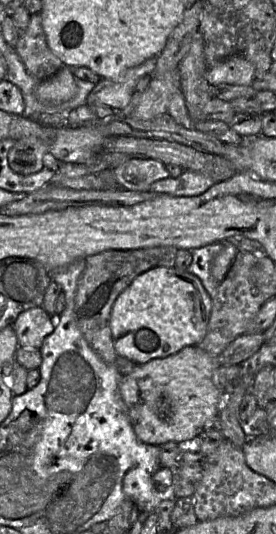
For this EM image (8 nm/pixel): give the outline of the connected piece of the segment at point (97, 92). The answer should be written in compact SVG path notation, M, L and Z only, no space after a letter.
M147 60L141 65L129 69L118 80L100 79L87 98L86 105L92 109L101 104L110 106L115 111L122 111L129 106L138 81L153 73L155 60Z

